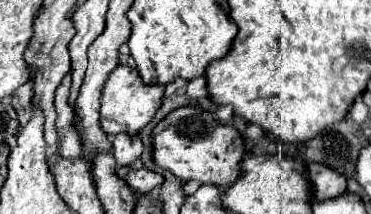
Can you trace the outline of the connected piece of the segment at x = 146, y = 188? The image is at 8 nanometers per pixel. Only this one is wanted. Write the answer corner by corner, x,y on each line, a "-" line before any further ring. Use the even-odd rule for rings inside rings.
119,168
117,174
139,194
147,194
155,186
163,184
163,176
157,172
151,172
147,168

